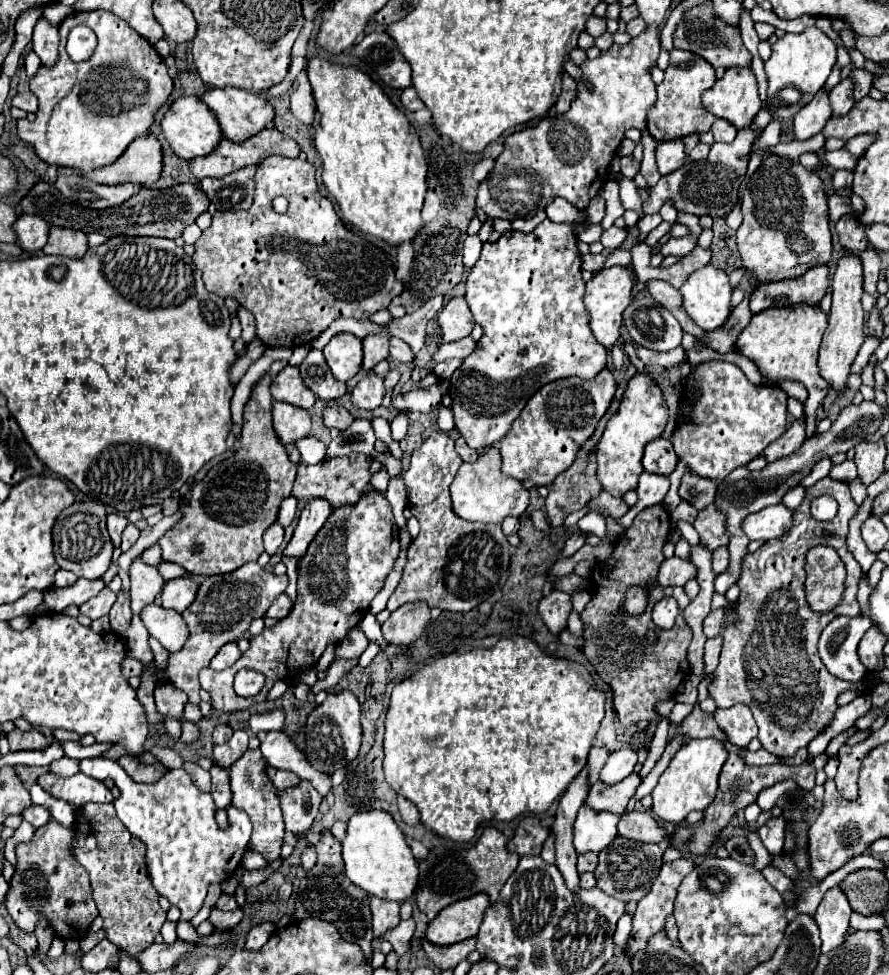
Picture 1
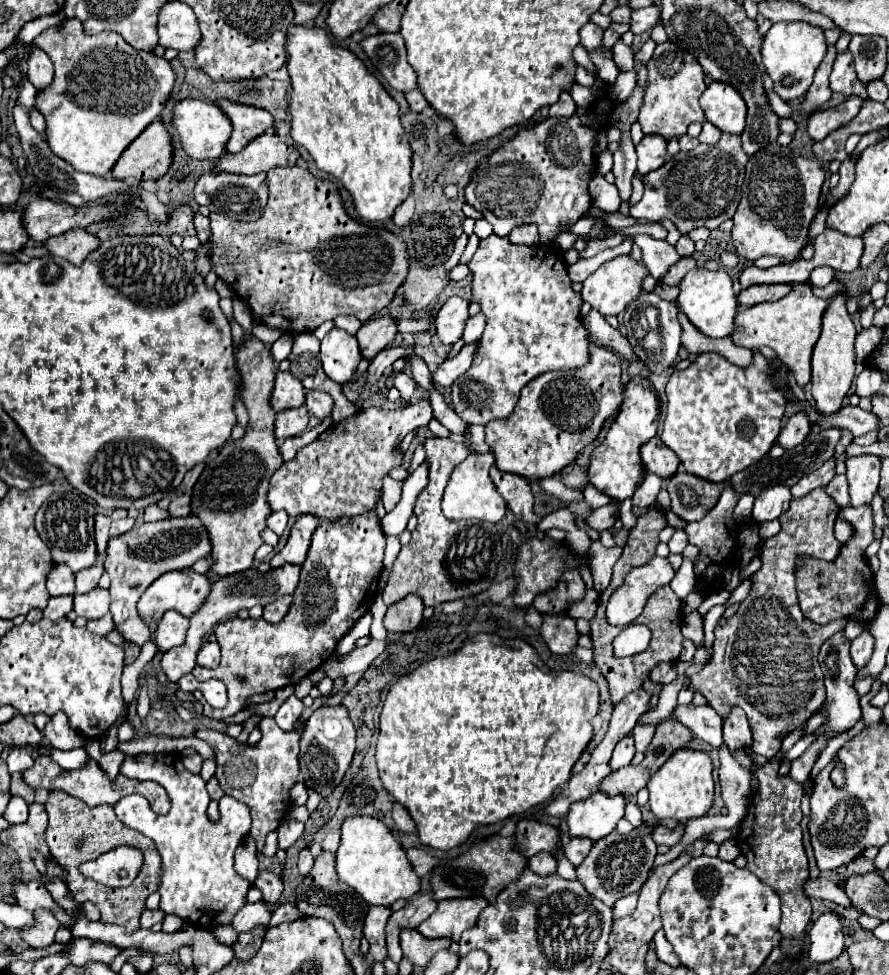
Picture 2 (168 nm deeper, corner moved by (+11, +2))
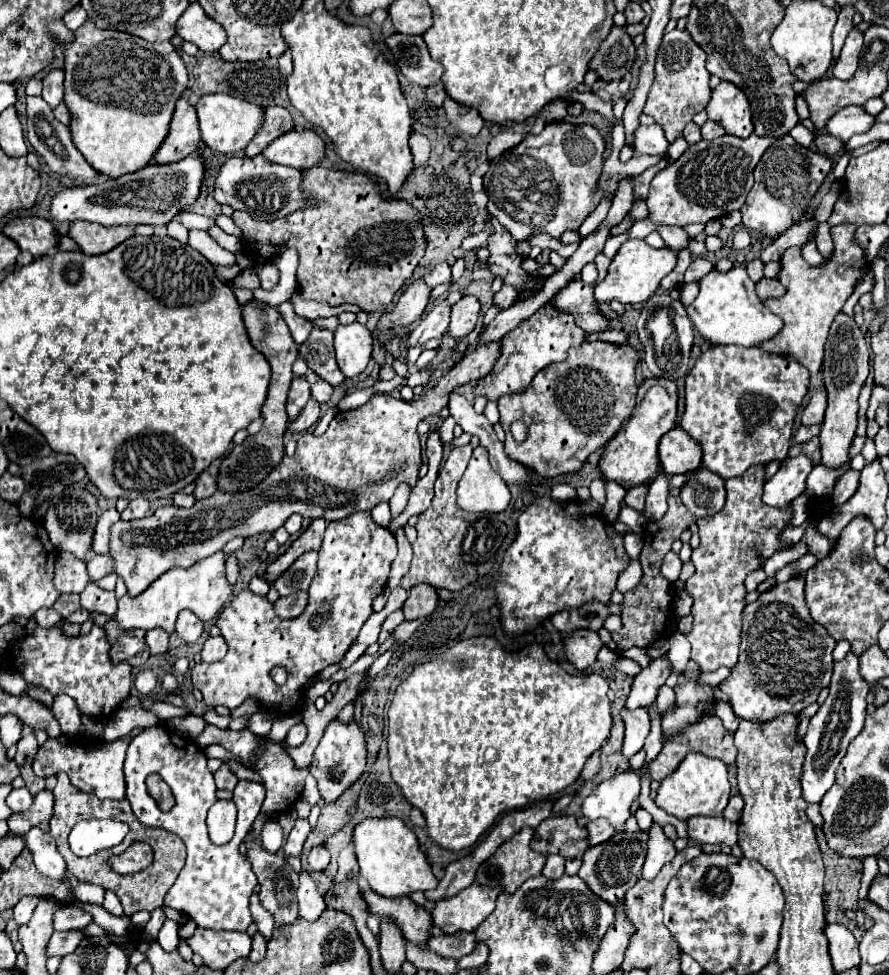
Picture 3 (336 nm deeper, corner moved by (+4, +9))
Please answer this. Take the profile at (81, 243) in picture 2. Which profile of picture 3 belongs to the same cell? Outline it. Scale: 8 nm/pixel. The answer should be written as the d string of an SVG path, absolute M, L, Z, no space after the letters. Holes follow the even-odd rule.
M75 221L69 225L69 237L85 255L101 255L133 235L133 227L103 227L99 223Z

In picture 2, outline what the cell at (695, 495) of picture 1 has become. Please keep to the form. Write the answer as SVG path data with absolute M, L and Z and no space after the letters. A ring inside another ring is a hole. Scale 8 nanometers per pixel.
M676 472L670 478L668 492L672 498L670 512L682 518L684 522L702 520L720 498L720 484L712 484L704 478Z

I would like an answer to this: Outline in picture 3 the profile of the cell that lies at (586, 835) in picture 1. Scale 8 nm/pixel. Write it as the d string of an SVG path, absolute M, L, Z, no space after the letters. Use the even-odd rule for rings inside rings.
M633 771L619 773L593 789L583 801L583 817L587 821L607 819L615 829L631 817L631 805L639 795L639 775Z

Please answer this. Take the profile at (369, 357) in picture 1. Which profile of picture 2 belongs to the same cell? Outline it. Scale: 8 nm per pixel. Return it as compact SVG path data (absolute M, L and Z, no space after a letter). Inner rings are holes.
M380 316L380 318L372 318L364 322L356 334L362 356L368 360L374 358L380 350L392 344L396 334L398 334L398 324L394 316Z

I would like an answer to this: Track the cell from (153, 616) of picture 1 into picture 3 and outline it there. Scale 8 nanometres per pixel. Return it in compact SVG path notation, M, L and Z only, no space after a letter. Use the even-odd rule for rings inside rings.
M181 611L175 623L175 633L185 639L187 643L195 643L201 633L203 633L203 623L197 619L197 615L193 611Z

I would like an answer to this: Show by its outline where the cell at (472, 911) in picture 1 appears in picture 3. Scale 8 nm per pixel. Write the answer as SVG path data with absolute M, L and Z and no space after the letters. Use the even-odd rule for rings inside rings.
M473 883L459 895L435 903L433 923L441 927L447 935L459 931L473 931L495 909L495 899L499 893L501 889L491 889Z

